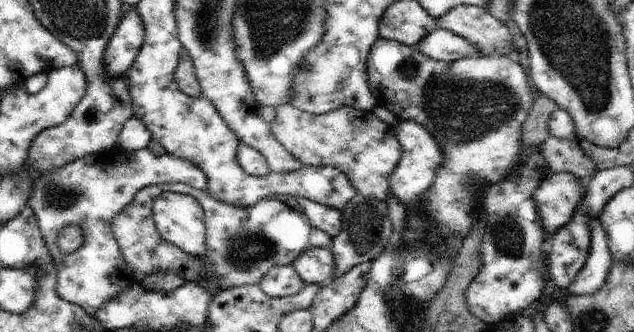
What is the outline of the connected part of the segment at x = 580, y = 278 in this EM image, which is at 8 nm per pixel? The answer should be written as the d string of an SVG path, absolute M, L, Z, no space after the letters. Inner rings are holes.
M588 216L588 226L590 226L590 254L580 270L578 276L572 280L568 291L572 296L591 295L606 282L611 264L613 262L610 250L608 250L608 240L604 226L599 218Z

